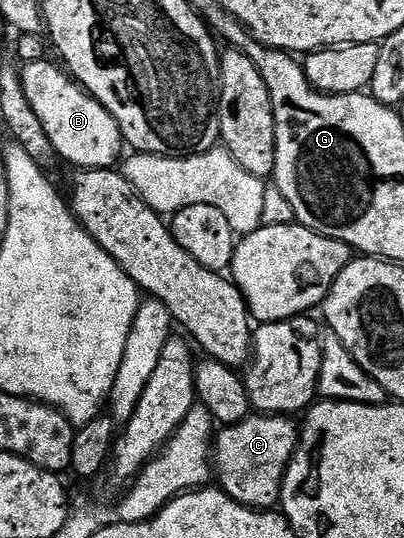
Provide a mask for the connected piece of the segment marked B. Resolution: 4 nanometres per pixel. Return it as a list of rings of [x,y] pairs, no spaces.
[[[42,60],[24,63],[20,67],[23,92],[31,102],[31,108],[35,108],[35,116],[43,120],[43,128],[51,140],[54,155],[73,166],[81,166],[77,168],[82,171],[116,167],[123,149],[119,124],[99,100],[82,89],[80,83],[60,65],[57,66],[52,66],[49,60]]]

